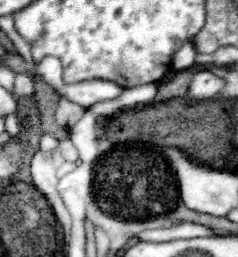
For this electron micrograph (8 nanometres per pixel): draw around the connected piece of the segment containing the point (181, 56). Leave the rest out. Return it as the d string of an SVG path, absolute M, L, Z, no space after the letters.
M184 41L184 43L174 51L172 69L176 69L176 71L190 69L190 67L194 65L194 57L196 57L196 49L194 49L192 41Z

